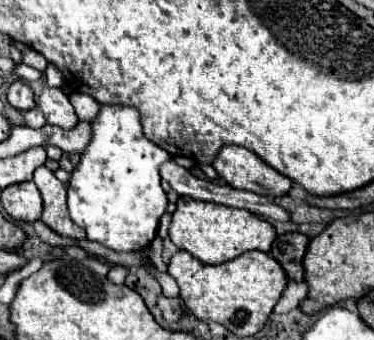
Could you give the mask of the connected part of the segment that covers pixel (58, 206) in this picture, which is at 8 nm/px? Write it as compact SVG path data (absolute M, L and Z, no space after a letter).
M39 167L35 171L33 183L41 191L43 197L43 223L51 227L55 233L73 237L73 239L85 239L83 229L79 229L69 213L67 213L67 187L55 177L55 173L47 167Z

